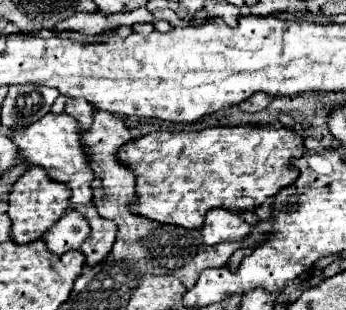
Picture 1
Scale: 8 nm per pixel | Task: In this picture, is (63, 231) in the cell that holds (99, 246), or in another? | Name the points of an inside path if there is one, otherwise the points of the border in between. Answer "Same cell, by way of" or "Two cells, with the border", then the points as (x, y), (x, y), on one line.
Two cells, with the border (74, 207), (78, 212), (81, 212), (88, 219), (88, 222), (91, 226), (90, 237), (82, 244), (82, 246), (80, 246), (79, 250)

